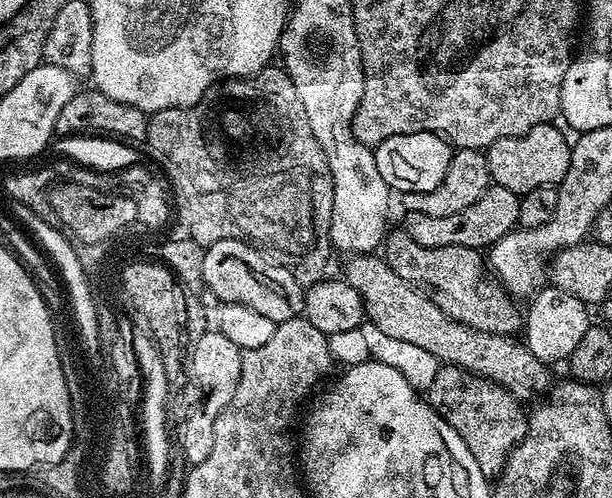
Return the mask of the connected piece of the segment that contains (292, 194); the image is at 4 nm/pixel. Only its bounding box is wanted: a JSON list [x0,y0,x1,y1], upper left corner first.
[144,67,334,286]

